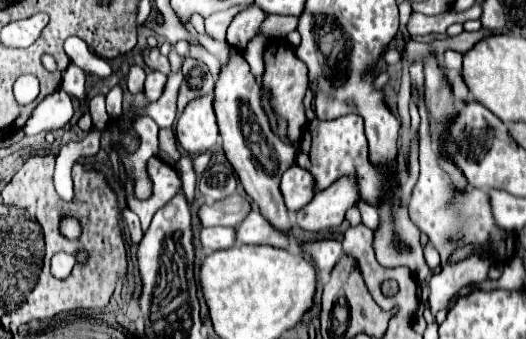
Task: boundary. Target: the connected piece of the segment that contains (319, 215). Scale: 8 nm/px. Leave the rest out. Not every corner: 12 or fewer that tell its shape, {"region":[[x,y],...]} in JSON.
{"region":[[356,173],[296,213],[306,231],[336,229],[358,199]]}

